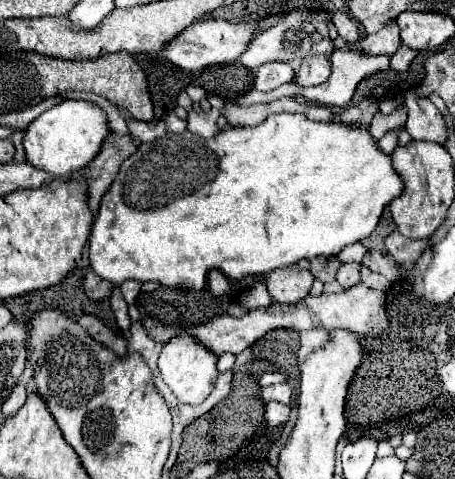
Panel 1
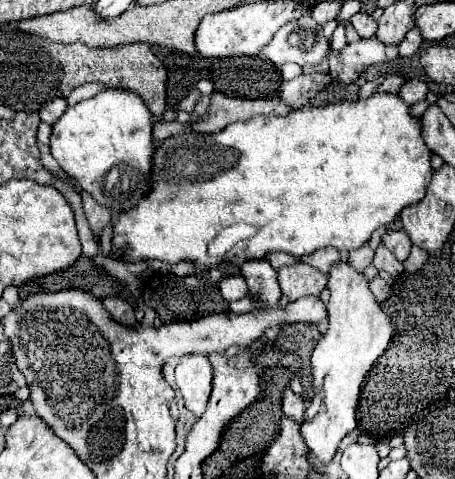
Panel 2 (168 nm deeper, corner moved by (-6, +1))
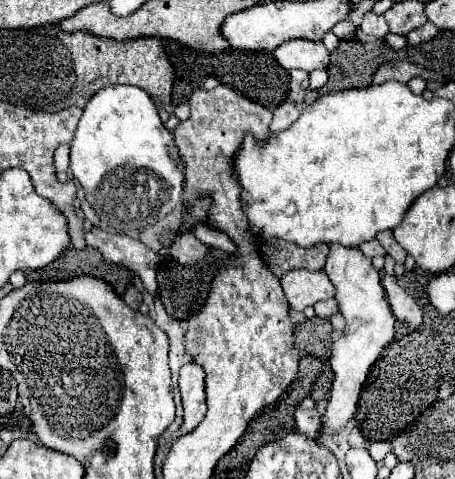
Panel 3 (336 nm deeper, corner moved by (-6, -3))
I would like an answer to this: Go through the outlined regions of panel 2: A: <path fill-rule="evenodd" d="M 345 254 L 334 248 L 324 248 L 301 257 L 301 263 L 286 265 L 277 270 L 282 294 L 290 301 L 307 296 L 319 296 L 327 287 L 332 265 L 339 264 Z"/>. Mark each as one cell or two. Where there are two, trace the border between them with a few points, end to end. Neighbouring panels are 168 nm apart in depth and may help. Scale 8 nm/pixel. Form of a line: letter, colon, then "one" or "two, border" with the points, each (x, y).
A: two, border (301, 263), (304, 262), (312, 265), (327, 276)

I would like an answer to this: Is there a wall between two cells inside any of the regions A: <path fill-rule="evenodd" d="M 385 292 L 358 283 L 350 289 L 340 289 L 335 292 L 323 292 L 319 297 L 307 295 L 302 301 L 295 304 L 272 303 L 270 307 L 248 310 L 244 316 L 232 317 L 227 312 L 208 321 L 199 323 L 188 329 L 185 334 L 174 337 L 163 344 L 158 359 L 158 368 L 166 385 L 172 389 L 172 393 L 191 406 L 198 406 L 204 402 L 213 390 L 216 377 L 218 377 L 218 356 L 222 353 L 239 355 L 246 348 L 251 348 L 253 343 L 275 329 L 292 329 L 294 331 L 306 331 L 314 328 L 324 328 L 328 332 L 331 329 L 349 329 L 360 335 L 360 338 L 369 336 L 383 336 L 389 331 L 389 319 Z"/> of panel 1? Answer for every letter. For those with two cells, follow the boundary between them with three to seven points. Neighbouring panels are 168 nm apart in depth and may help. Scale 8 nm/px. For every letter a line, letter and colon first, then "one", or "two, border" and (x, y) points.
A: two, border (184, 334), (191, 336), (217, 356)

